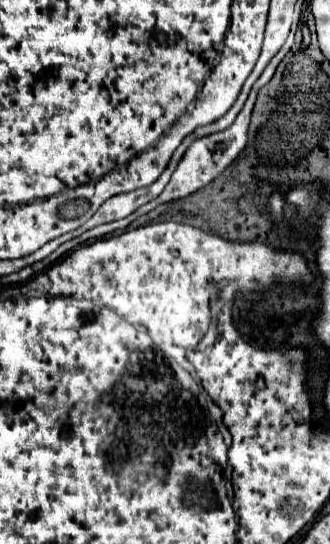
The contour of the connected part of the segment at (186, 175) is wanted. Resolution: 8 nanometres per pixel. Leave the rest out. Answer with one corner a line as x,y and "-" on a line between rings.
239,114
239,120
235,120
235,124
231,124
231,128
227,128
223,132
217,132
215,136
205,136
203,140
197,140
193,146
189,146
189,150
185,152
183,160
179,162
179,166
173,172
173,176
171,176
169,184
165,186
165,190
155,200
151,200
149,204
145,204
143,208
147,208
147,212
149,212
149,210
157,208
159,204
185,198
185,196
189,196
189,194
205,188
209,182
213,182
237,158
237,154
245,148
249,118
251,118
251,114

